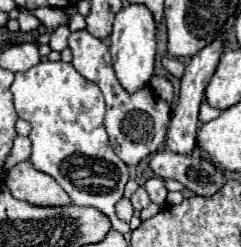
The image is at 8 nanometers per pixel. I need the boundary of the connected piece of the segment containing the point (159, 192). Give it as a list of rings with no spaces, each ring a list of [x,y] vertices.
[[[155,176],[149,178],[149,180],[145,182],[145,189],[149,192],[149,198],[152,203],[158,205],[166,204],[168,191],[161,178],[155,178]]]

